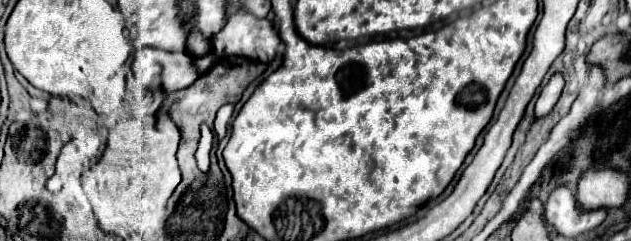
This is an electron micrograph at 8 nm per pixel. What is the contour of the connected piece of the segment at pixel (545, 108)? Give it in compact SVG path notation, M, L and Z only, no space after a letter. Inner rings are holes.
M553 75L551 81L543 87L539 99L537 99L537 105L535 105L535 117L541 119L545 115L551 113L551 109L555 107L559 95L563 91L563 77L561 75Z

